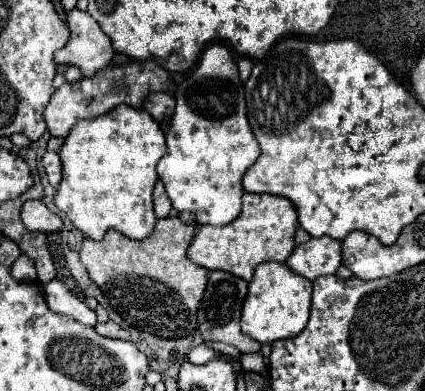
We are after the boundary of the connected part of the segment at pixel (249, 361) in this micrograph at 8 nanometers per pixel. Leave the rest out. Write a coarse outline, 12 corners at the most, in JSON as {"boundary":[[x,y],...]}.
{"boundary":[[245,354],[241,366],[247,372],[267,374],[263,354]]}

